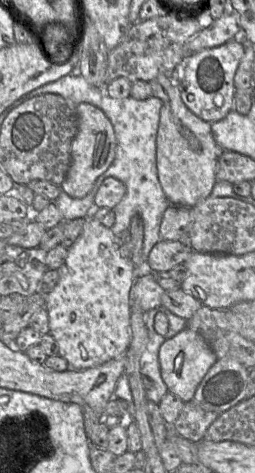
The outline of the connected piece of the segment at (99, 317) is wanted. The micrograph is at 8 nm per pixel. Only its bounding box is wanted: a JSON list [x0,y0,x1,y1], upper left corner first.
[45,211,136,369]

